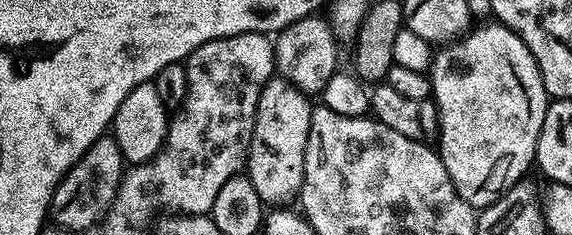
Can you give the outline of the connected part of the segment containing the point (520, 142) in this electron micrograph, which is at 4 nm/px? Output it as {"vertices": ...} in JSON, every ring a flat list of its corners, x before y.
{"vertices":[[491,21,488,27,478,27,479,26,476,26,466,38,456,42,450,49,440,50,443,52,441,52,440,55,438,52,438,54,434,56,429,72,431,76,433,102,435,106,439,108,439,138,437,140,439,158,442,159,445,169,449,173,449,181,453,181,453,189,457,189,457,193,460,197,473,209,482,209,496,203,514,183,520,182,520,180,526,176,523,174,525,174,530,167,533,167,537,141,541,137,541,125,545,121,545,113,549,106,549,96,543,84,539,66,533,57,533,53,529,53,529,49,524,45,523,38,517,33,510,31,508,27,503,26,503,24,498,21]]}

